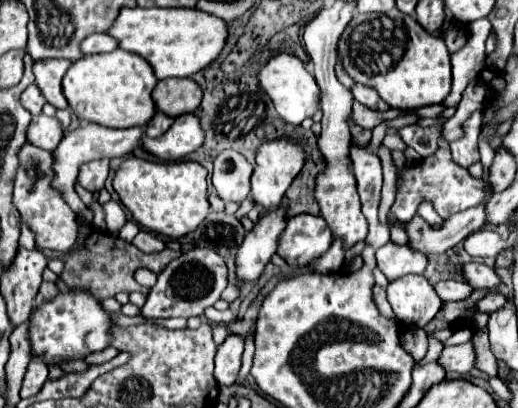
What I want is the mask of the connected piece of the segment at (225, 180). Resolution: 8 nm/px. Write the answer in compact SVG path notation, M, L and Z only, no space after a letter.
M220 151L214 159L212 185L222 201L244 201L250 195L252 165L238 151Z

